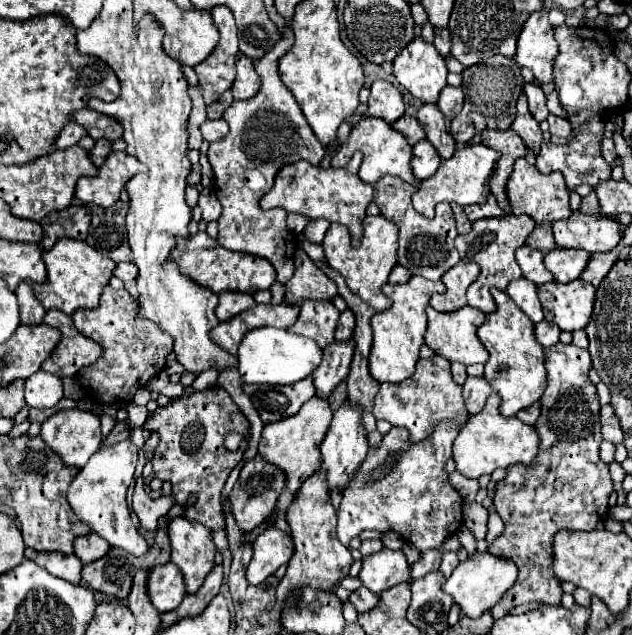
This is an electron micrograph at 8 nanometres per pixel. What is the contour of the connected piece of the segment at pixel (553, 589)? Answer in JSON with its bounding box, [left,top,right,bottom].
[489,343,613,615]

